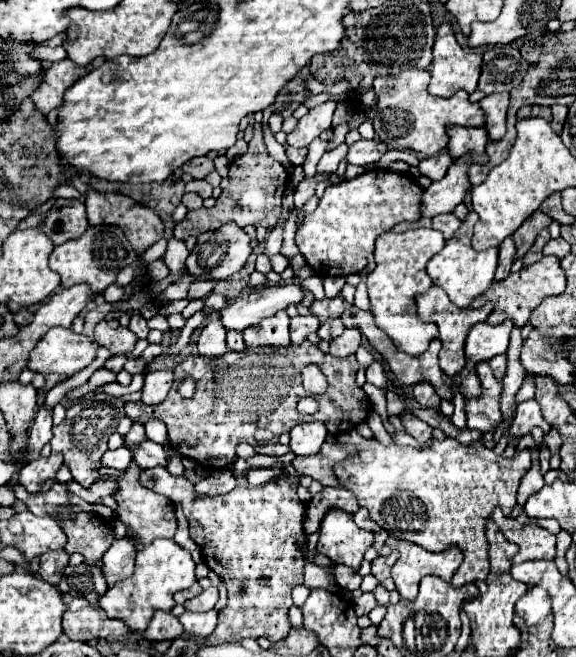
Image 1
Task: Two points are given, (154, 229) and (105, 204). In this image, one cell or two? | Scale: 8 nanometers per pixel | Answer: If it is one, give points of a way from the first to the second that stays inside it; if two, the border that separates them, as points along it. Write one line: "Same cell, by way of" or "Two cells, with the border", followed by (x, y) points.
Same cell, by way of (128, 220)

